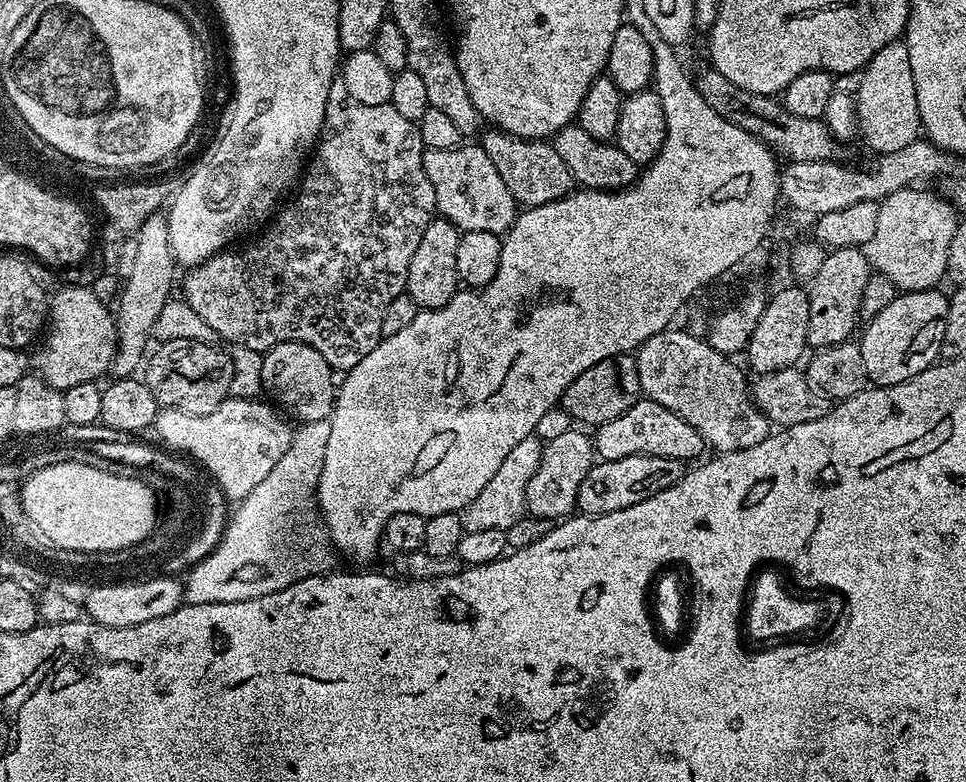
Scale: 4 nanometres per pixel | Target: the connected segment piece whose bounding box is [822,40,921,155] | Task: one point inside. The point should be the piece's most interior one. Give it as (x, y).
(886, 108)

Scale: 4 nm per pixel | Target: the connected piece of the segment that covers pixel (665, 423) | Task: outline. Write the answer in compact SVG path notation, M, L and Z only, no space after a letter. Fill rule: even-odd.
M647 398L637 400L634 406L630 406L630 410L626 410L626 414L618 414L618 418L599 425L594 432L594 447L600 460L657 456L681 462L696 462L706 452L702 434L698 434L690 422L678 418L678 414L666 410L666 406L658 406L658 402Z

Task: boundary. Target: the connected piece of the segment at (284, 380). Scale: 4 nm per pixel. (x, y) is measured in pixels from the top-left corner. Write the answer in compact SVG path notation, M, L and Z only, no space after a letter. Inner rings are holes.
M279 343L261 357L262 374L260 384L263 393L291 419L299 423L322 421L331 417L335 404L336 382L334 370L321 352L304 343Z

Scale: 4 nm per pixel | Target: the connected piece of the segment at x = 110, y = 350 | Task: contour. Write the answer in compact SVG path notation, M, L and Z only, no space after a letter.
M91 287L64 288L50 300L50 311L46 317L46 331L43 333L44 345L34 352L34 368L46 383L61 390L70 386L78 386L78 382L99 381L103 372L112 367L112 359L116 356L116 321L105 301L92 293Z

